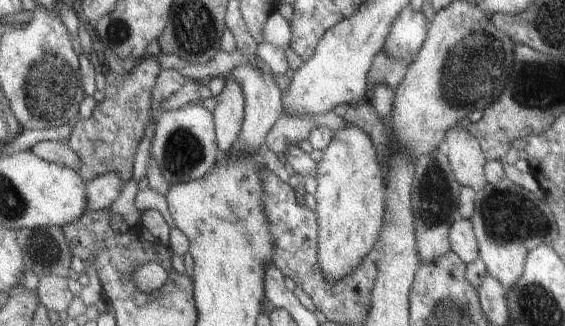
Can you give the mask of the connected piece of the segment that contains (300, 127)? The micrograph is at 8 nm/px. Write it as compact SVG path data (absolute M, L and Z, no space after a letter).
M283 113L282 118L278 120L276 126L272 128L272 132L268 135L266 143L276 155L280 152L286 154L290 144L299 144L304 140L308 141L310 134L320 127L320 124L308 117Z

